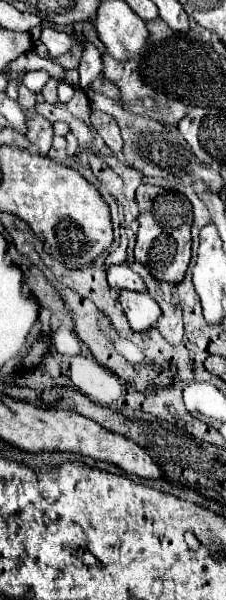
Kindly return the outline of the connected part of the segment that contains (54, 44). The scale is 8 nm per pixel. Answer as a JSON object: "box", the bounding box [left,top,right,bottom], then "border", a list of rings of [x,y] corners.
{"box":[41,27,77,55],"border":[[[45,27],[41,33],[41,43],[49,49],[49,55],[61,55],[61,53],[67,53],[71,49],[71,45],[75,45],[77,41],[63,31]]]}

